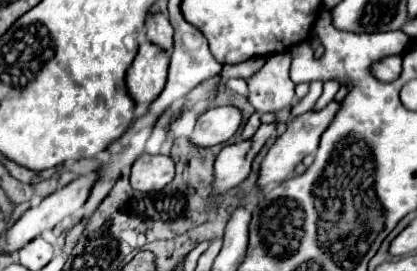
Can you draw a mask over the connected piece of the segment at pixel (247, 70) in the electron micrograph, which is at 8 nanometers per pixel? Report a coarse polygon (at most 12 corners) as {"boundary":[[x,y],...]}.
{"boundary":[[264,57],[226,65],[222,79],[248,79],[262,65]]}

